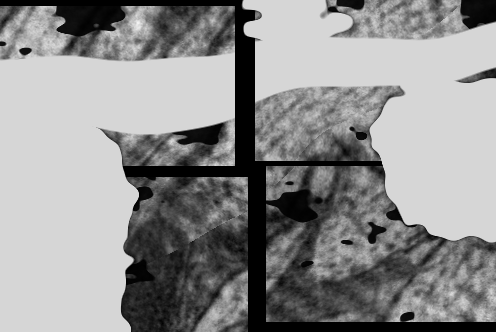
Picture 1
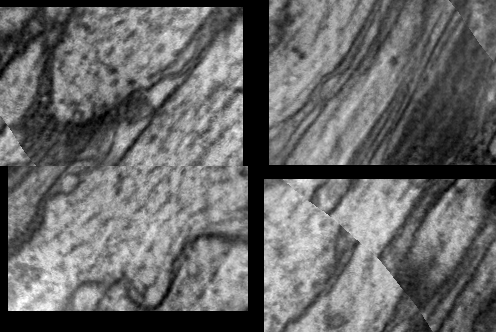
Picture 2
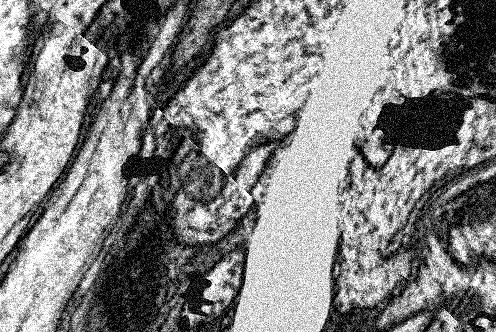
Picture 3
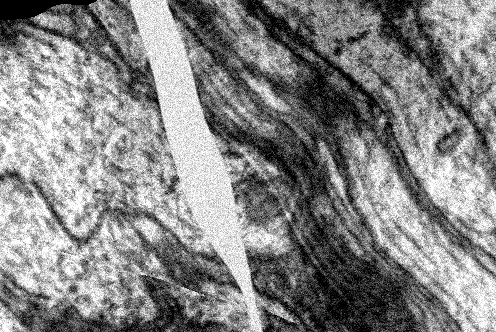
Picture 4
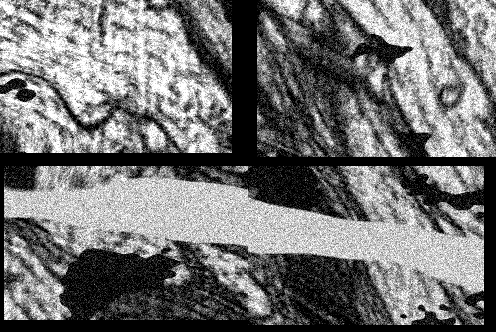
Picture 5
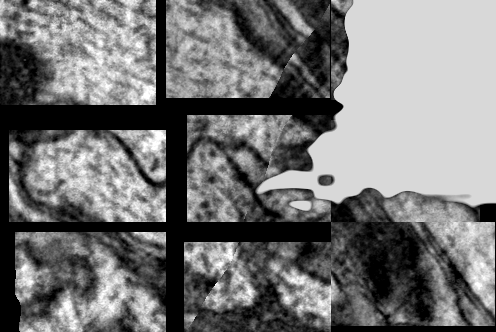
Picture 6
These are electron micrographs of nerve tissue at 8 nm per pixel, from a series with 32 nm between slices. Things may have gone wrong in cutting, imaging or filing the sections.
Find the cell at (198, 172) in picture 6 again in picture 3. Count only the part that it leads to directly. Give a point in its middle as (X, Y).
(357, 221)

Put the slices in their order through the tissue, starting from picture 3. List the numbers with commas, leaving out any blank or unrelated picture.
3, 6, 4, 5, 1, 2

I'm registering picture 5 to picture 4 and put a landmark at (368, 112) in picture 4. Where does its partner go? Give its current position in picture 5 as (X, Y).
(366, 61)

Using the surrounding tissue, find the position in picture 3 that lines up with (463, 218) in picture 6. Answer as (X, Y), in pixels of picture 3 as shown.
(22, 268)

